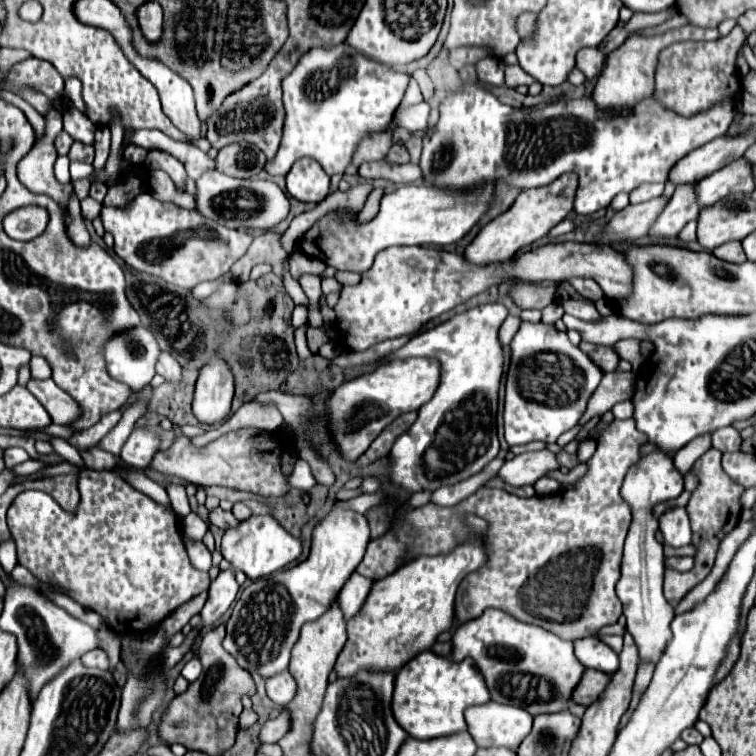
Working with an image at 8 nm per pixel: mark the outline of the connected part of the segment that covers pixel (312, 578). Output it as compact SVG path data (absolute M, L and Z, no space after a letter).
M332 509L330 515L316 525L312 549L306 561L292 569L272 573L252 581L236 601L226 625L224 649L234 655L238 665L252 675L270 679L288 669L290 649L298 641L306 621L320 619L336 601L354 569L364 557L370 541L370 529L364 515L348 509Z

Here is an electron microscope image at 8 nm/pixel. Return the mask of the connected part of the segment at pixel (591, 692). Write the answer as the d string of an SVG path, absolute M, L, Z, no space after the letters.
M586 669L584 675L582 675L582 681L580 685L576 687L574 695L572 695L572 701L574 703L582 703L582 705L592 705L598 695L602 695L602 691L606 689L610 681L610 675L602 673L602 671L594 671L594 669Z

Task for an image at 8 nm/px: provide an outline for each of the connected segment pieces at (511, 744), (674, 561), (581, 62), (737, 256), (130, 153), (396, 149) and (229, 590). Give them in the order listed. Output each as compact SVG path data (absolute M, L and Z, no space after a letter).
M488 701L466 709L466 723L478 747L518 749L532 729L532 715L514 705Z
M668 557L666 565L678 569L680 572L686 572L694 567L694 559L692 557Z
M582 49L576 55L576 67L586 75L586 79L592 79L594 75L598 75L604 67L604 55L598 49Z
M740 241L724 243L724 245L720 245L718 249L714 249L712 253L714 253L718 259L728 261L728 263L744 263L744 261L746 261L746 255L744 255L744 251L742 251Z
M129 145L125 148L124 157L134 162L133 164L137 164L137 162L143 161L146 158L147 153L148 151L142 147Z
M394 145L394 147L388 151L388 155L386 155L384 161L388 161L390 165L404 165L404 163L410 161L410 155L408 155L408 151L406 151L404 145Z
M220 571L220 575L210 583L208 601L200 611L200 617L202 617L200 627L210 627L212 623L216 623L234 603L239 589L240 585L236 583L232 571Z

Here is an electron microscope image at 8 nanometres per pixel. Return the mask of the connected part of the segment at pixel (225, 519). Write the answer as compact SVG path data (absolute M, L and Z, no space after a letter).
M218 507L218 509L214 509L210 513L210 523L216 525L216 527L220 527L220 529L230 529L230 527L236 527L240 521L232 515L232 511L222 511Z

